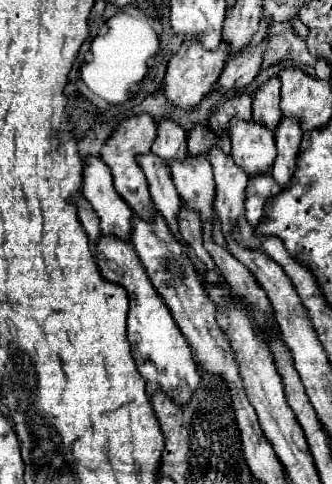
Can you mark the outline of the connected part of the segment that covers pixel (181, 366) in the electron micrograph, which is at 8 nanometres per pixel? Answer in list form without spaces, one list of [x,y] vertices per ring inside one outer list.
[[[101,235],[101,239],[97,239],[97,245],[93,247],[93,255],[101,271],[101,277],[125,287],[129,295],[127,335],[141,375],[145,377],[145,381],[159,385],[165,393],[169,393],[171,387],[169,395],[175,399],[175,403],[189,403],[191,395],[195,393],[201,381],[201,377],[197,375],[197,363],[193,359],[189,343],[181,335],[177,323],[173,323],[173,317],[169,315],[169,307],[165,307],[163,299],[149,283],[149,277],[145,275],[145,267],[141,267],[139,255],[131,247],[131,243],[123,239],[109,239],[107,235]]]

